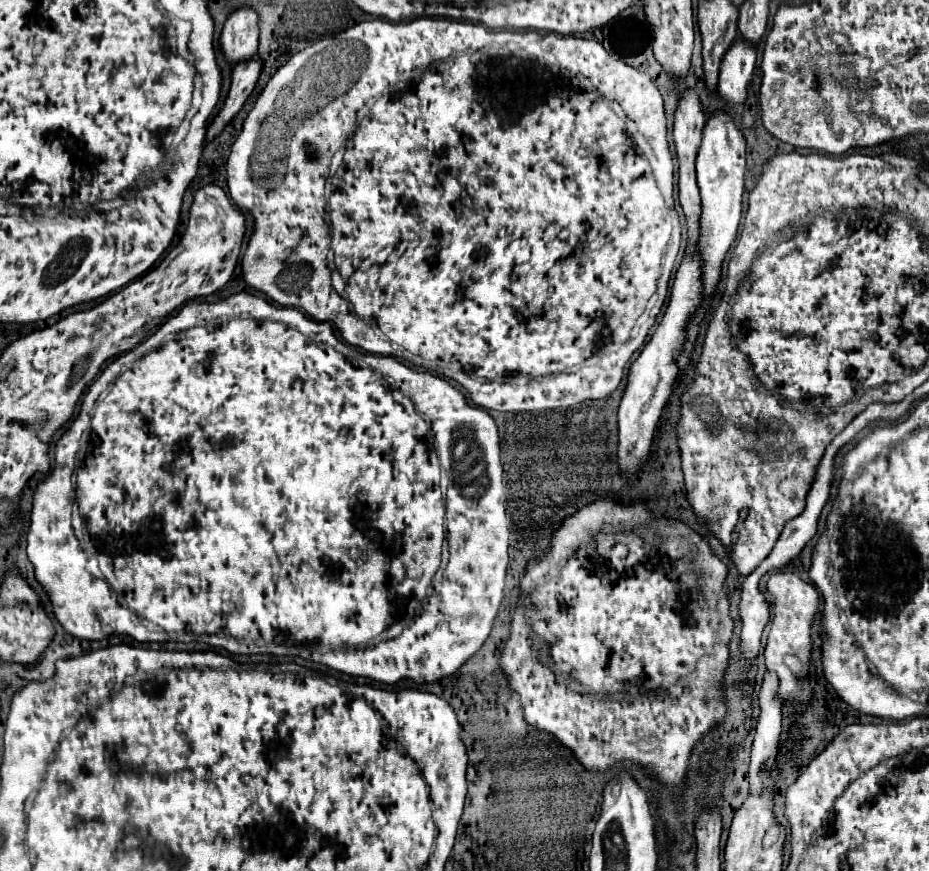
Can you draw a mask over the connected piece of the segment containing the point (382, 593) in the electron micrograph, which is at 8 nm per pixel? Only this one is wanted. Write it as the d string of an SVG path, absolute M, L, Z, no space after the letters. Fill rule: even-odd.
M242 291L242 292L239 292L239 293L235 293L235 295L231 295L231 296L229 296L229 297L227 297L227 298L224 298L224 299L219 299L219 300L217 300L217 303L197 303L197 301L191 301L191 303L187 303L187 305L185 305L185 307L181 307L181 311L179 311L179 313L177 313L177 315L173 315L173 317L169 317L169 321L167 321L167 323L163 323L163 325L161 325L161 327L159 327L159 329L157 329L157 331L155 331L155 333L153 333L153 335L149 335L149 337L147 337L147 339L145 339L145 341L143 341L143 343L139 343L139 345L137 345L137 347L135 347L135 349L131 349L131 351L127 351L127 353L125 353L125 355L121 355L121 357L117 357L117 359L115 359L115 361L113 361L113 363L111 363L111 365L109 365L109 367L107 367L107 369L105 369L105 371L103 371L103 373L101 373L101 375L99 375L99 379L97 379L97 383L95 383L95 385L93 385L93 387L91 387L91 391L87 391L87 397L85 397L85 399L83 399L83 409L89 409L89 413L79 413L79 417L77 417L77 419L75 419L75 421L73 421L73 423L71 423L71 427L69 427L69 431L67 431L67 435L63 435L63 437L61 437L61 439L59 439L59 443L57 443L57 451L55 451L55 469L53 469L53 471L51 471L51 473L49 473L49 475L47 475L47 477L45 477L45 479L43 479L43 481L41 481L41 483L39 483L39 487L37 487L37 491L35 491L35 499L33 499L33 511L35 511L35 513L31 513L31 516L30 516L30 526L29 526L29 532L28 532L28 535L27 535L27 556L28 556L28 558L29 558L29 561L31 561L31 563L33 563L33 567L35 567L35 577L37 577L37 581L39 581L39 583L41 583L41 585L43 585L43 587L45 587L45 589L47 589L47 593L49 593L49 597L51 597L51 603L53 603L53 611L55 611L55 617L57 617L57 621L59 621L59 623L61 623L61 625L63 625L63 627L65 627L65 631L67 631L67 633L71 633L71 635L73 635L73 637L77 637L77 639L85 639L85 641L87 641L87 639L89 639L89 635L91 635L91 641L97 641L97 639L103 639L103 637L109 637L109 635L113 635L113 633L109 633L109 631L121 631L121 633L119 633L119 635L131 635L131 637L133 637L133 639L137 639L137 641L141 641L141 643L149 643L149 641L157 641L157 643L163 643L163 642L167 642L167 641L171 641L171 640L173 640L173 641L187 641L187 643L189 643L189 641L201 641L201 642L204 642L204 643L209 643L209 645L210 645L210 646L212 646L212 647L215 647L215 648L222 648L222 649L225 649L225 650L227 650L227 651L228 651L228 652L229 652L229 653L241 653L241 654L242 654L242 655L243 655L243 654L244 654L244 655L246 655L246 654L255 654L255 653L273 653L273 655L279 655L279 653L285 653L285 655L295 655L295 653L297 653L297 651L305 651L305 649L309 649L309 655L307 655L307 659L309 659L309 661L317 661L317 663L323 663L323 665L329 665L329 667L330 667L330 668L331 668L331 669L335 669L335 671L338 671L338 672L341 672L341 673L345 673L345 674L347 674L347 675L355 675L355 677L369 677L369 679L373 679L373 681L379 681L379 683L385 683L385 685L393 685L393 683L397 683L397 681L399 681L399 679L411 679L411 681L415 681L415 683L435 683L435 681L441 681L441 679L443 679L443 677L449 677L449 675L453 675L453 673L455 673L455 671L457 671L457 669L459 669L459 667L461 667L461 665L463 665L463 663L465 663L465 661L467 661L467 659L469 659L469 657L471 657L471 655L475 655L475 653L477 653L477 651L479 651L479 647L481 647L481 645L483 645L483 643L485 643L485 639L487 639L487 637L489 637L489 631L491 631L491 625L493 625L493 619L495 619L495 617L497 617L497 611L499 611L499 605L501 605L501 601L503 601L503 587L505 587L505 571L507 571L507 563L509 563L509 555L507 555L507 547L509 547L509 523L507 523L507 513L505 513L505 498L506 498L506 496L505 496L505 494L506 494L506 486L505 486L505 483L504 483L504 476L503 476L503 474L504 474L504 469L503 469L503 467L501 467L501 461L499 461L499 435L497 435L497 427L495 427L495 421L493 421L493 417L491 417L491 415L489 415L489 413L487 413L487 411L485 411L485 409L479 409L479 407L475 407L475 405L471 405L471 403L467 403L467 401L465 401L465 397L463 397L463 393L459 393L459 391L457 391L457 389L455 389L455 387L451 387L451 385L449 385L449 383L447 383L447 381L443 381L443 379L439 379L439 377L435 377L435 375L431 375L431 373L425 373L425 371L417 371L417 369L411 369L411 367L407 367L407 365L403 365L403 363L399 363L399 361L397 361L397 359L393 359L393 357L377 357L377 355L365 355L365 353L363 353L363 351L357 351L357 349L355 349L355 347L351 347L351 345L347 345L347 343L343 343L343 341L339 341L339 339L337 339L337 337L335 337L335 333L333 333L333 329L331 329L331 325L329 325L329 323L317 323L317 321L313 321L313 319L307 319L307 317L305 317L305 315L303 315L303 313L299 313L299 311L297 311L297 309L291 309L291 307L275 307L275 305L271 305L271 303L267 303L267 299L263 299L263 297L260 297L260 296L258 296L258 295L257 295L257 294L253 294L253 293L250 293L250 292L247 292L247 291ZM423 413L425 413L425 417L429 417L429 419L431 419L431 429L433 429L433 434L432 434L432 433L431 433L431 432L430 432L430 431L429 431L429 426L428 426L428 431L427 431L427 425L425 425L425 421L423 421ZM434 435L435 435L435 441L437 441L437 453L439 453L439 461L441 461L441 467L443 467L443 469L445 469L445 471L447 471L447 477L449 477L449 489L447 489L447 496L446 496L446 494L445 494L445 495L443 495L443 493L442 493L442 492L441 492L441 489L440 489L440 485L439 485L439 484L440 484L440 480L441 480L441 473L442 473L442 469L441 469L441 467L439 467L439 461L433 461L433 459L431 459L431 455L429 455L429 450L433 450L433 449L435 449L435 445L434 445L434 437L433 437L433 436L434 436ZM450 553L451 553L451 555L449 555L449 563L447 563L447 567L445 567L445 573L443 573L443 583L441 583L441 588L433 588L433 591L431 591L431 593L430 593L430 594L429 594L429 595L428 595L428 597L427 597L427 589L429 589L429 585L431 585L431 584L432 584L432 580L433 580L433 575L435 575L435 571L437 571L437 569L439 569L439 567L440 567L440 566L441 566L441 554L450 554ZM419 607L423 607L423 611L421 611L421 613L419 613L419 615L417 615L417 609L419 609ZM343 623L349 623L349 629L351 629L351 631L343 631Z

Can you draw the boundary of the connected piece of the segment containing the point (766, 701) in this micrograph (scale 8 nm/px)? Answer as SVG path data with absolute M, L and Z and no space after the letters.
M767 673L759 691L761 717L755 729L755 741L751 747L751 765L749 765L749 783L751 793L759 793L763 779L759 777L763 763L767 763L777 751L777 739L781 735L781 709L775 697L777 675Z

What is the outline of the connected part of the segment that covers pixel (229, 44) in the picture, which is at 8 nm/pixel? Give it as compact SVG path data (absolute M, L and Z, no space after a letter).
M247 5L235 9L227 17L221 31L221 49L231 65L235 65L237 59L249 59L249 55L257 55L259 39L257 21L259 21L257 11Z

